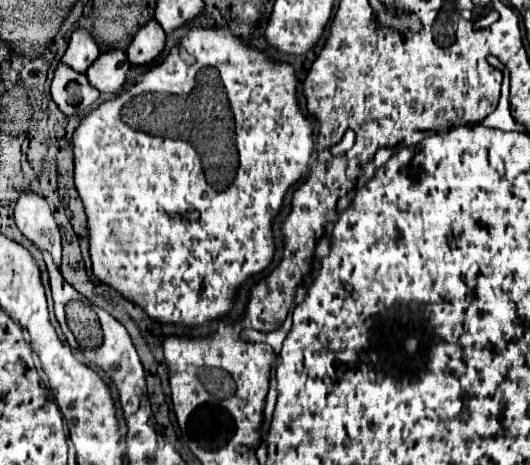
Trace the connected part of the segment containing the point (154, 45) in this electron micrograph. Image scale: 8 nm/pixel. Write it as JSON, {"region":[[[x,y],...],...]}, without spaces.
{"region":[[[149,20],[141,30],[135,34],[131,46],[127,48],[127,58],[133,66],[145,66],[159,58],[165,48],[165,32],[157,26],[155,20]]]}

